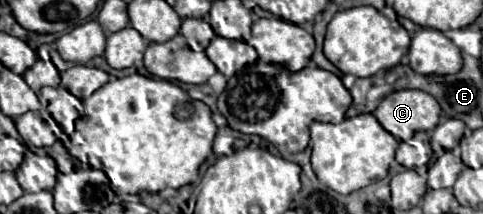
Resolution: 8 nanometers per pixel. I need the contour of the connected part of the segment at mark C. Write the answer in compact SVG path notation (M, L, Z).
M403 89L387 95L373 111L377 121L401 141L411 139L415 131L437 127L441 107L435 97L419 89Z

